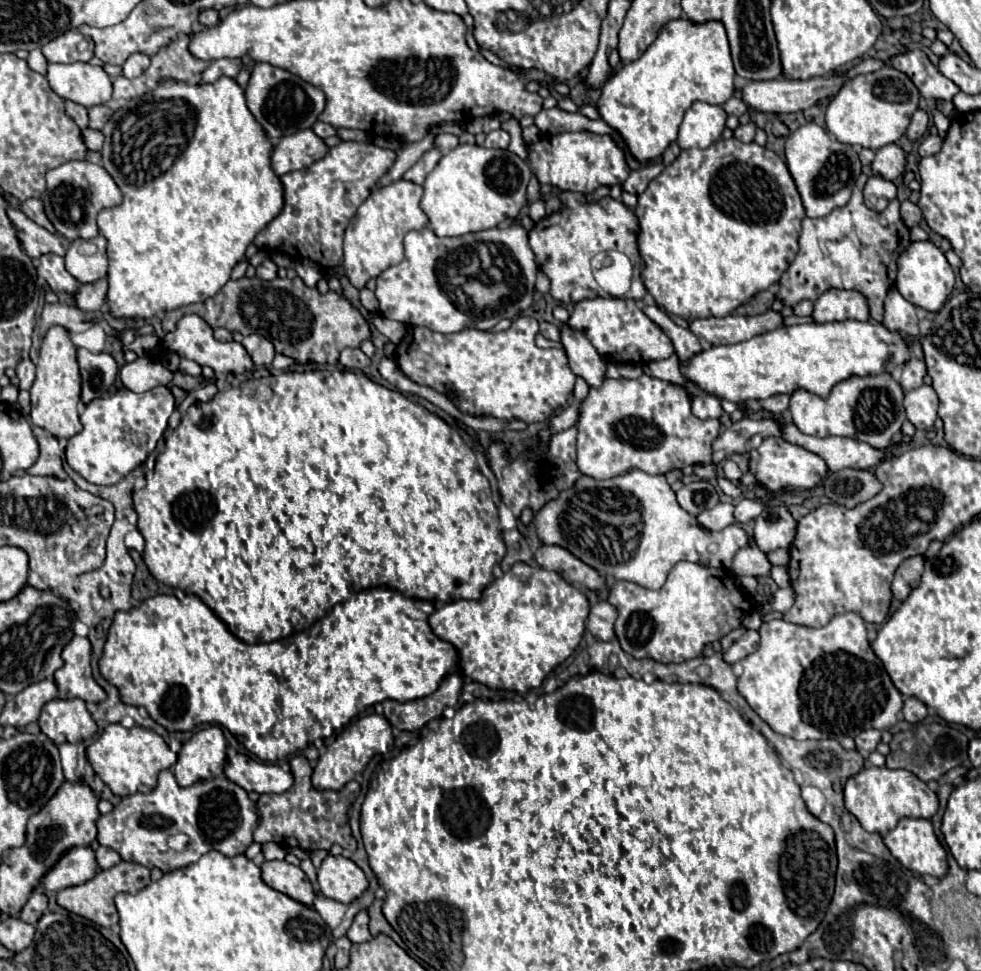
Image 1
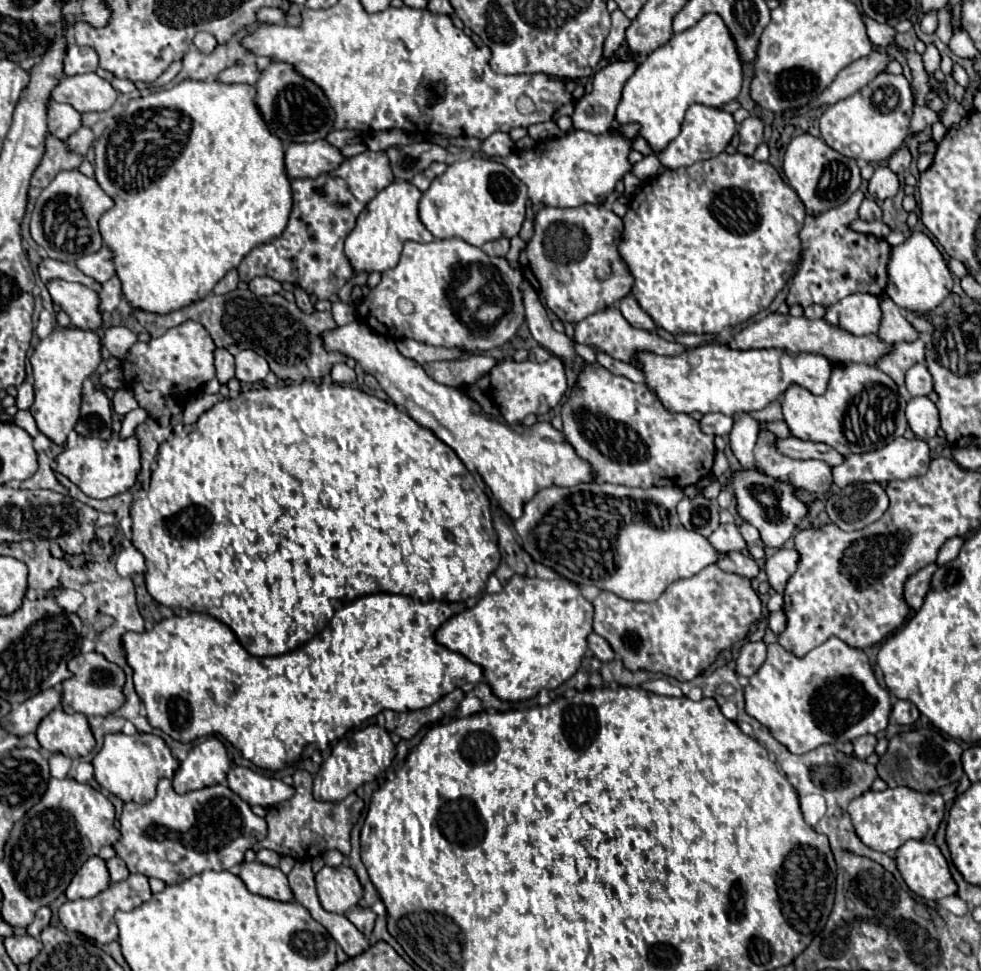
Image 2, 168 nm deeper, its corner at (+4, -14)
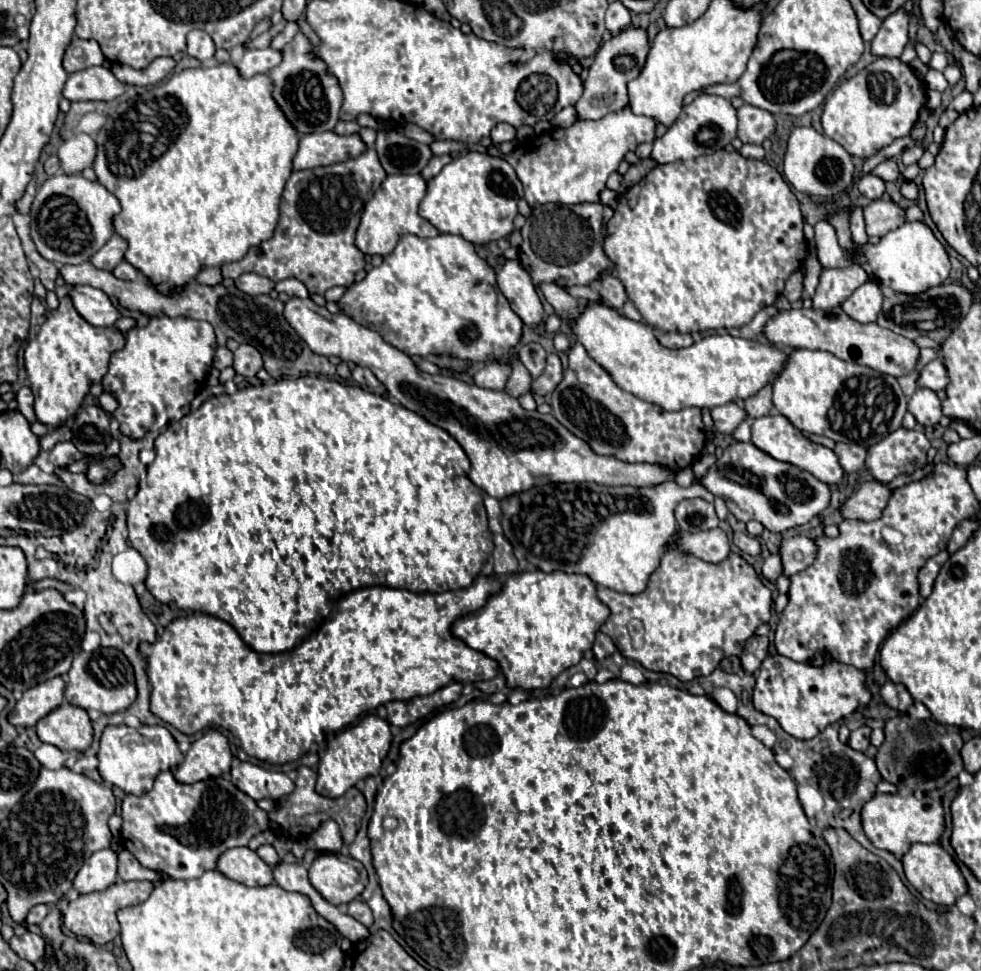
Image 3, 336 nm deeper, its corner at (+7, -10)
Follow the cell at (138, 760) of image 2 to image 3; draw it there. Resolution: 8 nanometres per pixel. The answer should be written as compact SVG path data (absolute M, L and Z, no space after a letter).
M120 724L120 726L108 726L104 730L100 740L98 760L100 760L98 772L104 782L114 784L128 794L142 796L148 790L152 790L154 778L164 770L174 770L184 760L184 754L180 752L174 736L162 726L128 728Z

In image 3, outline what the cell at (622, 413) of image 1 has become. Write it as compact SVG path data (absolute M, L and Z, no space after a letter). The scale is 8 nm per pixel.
M580 342L570 348L568 360L568 370L552 392L552 414L572 434L586 440L596 454L616 456L624 462L662 464L672 472L678 472L698 460L706 442L702 408L668 412L656 404L636 398L630 392L624 392L588 356Z

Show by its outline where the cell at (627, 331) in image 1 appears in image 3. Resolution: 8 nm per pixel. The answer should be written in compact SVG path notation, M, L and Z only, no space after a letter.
M660 330L656 332L656 338L666 348L686 348L694 342L690 334L668 334L668 332L660 332Z

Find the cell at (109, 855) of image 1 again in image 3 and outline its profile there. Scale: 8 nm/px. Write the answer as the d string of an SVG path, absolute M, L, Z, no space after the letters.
M128 850L118 852L118 876L122 880L150 880L156 882L160 880L160 874L156 870L148 870L144 866L140 866L140 862L136 862L136 858L132 854L128 854Z

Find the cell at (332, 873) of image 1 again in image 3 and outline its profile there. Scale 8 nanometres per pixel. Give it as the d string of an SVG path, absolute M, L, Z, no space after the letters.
M318 854L308 868L310 884L334 906L348 904L358 898L368 884L368 874L362 862L352 856Z

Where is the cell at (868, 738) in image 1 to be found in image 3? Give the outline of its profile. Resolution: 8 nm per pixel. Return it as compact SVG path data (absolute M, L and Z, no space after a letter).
M860 726L856 730L850 732L850 738L848 738L848 746L852 746L854 750L860 750L864 752L868 746L870 746L870 726Z

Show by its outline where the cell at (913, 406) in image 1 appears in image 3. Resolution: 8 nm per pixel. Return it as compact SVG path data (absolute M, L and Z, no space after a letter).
M918 388L916 394L908 402L908 410L914 414L914 418L924 426L934 426L942 418L942 400L934 390Z

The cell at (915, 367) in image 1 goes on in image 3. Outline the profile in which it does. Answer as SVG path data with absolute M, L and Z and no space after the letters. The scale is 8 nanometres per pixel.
M942 360L930 362L930 364L922 370L920 380L918 380L918 386L930 388L930 390L934 390L934 392L946 390L946 386L948 386L948 370L944 370L944 362L942 362Z

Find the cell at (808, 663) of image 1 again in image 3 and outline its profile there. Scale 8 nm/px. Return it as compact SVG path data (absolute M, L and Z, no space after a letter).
M768 656L754 676L754 708L776 718L790 736L800 740L814 738L828 724L848 718L858 706L870 702L870 690L864 684L864 672L832 658L828 658L822 668L816 668L812 664L800 664L784 656Z

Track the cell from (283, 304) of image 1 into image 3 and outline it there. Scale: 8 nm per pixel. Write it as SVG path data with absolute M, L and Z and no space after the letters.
M82 262L78 266L62 266L60 276L68 284L88 284L94 288L104 290L110 298L116 298L120 306L130 310L140 310L148 316L186 316L194 320L206 320L214 326L218 344L224 346L228 338L234 338L240 344L252 344L264 358L264 368L272 378L282 376L304 376L304 374L318 374L318 376L336 376L336 366L330 364L324 356L314 354L306 342L290 328L290 324L284 320L284 304L280 300L274 300L270 296L248 296L236 286L204 286L196 284L196 280L188 282L184 290L172 290L172 294L160 294L148 278L138 280L120 280L112 276L112 272L96 270L92 262Z

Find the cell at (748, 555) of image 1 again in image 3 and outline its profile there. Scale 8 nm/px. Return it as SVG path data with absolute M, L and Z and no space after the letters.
M716 528L716 530L700 530L696 534L684 534L682 530L676 532L680 536L680 542L676 544L678 550L684 550L686 554L692 554L704 562L722 562L730 554L730 542L728 536Z

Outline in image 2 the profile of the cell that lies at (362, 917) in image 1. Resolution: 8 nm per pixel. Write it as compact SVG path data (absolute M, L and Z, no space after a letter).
M355 906L353 910L349 910L349 912L347 912L347 918L355 924L355 928L357 928L365 938L369 938L369 936L371 936L373 922L375 922L375 914L373 914L369 908Z

